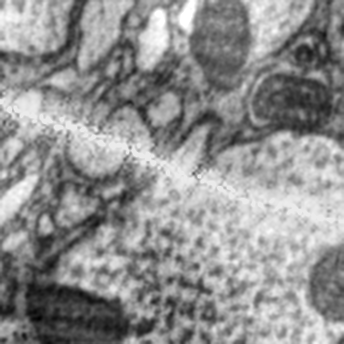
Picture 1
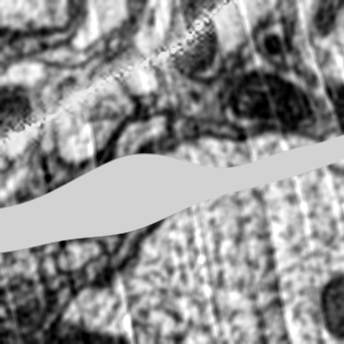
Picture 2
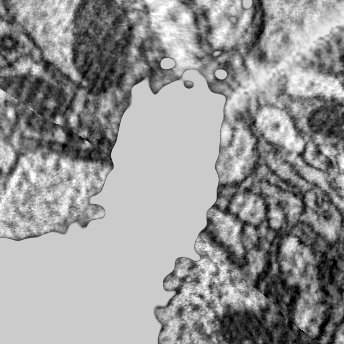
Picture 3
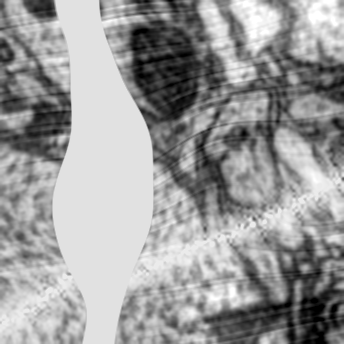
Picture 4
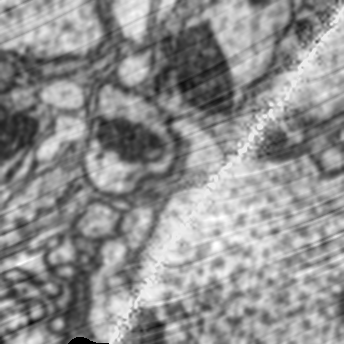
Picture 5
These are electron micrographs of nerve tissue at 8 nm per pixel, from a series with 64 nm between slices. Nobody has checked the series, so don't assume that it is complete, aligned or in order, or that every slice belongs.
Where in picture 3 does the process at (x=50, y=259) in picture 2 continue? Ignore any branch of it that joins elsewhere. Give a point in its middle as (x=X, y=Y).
(x=276, y=218)

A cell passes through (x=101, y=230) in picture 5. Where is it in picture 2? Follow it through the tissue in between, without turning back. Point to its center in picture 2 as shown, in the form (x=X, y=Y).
(x=76, y=253)

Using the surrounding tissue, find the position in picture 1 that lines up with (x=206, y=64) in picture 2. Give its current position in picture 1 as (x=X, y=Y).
(x=234, y=80)

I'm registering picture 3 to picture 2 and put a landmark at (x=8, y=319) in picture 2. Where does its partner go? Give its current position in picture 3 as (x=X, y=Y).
(x=315, y=269)

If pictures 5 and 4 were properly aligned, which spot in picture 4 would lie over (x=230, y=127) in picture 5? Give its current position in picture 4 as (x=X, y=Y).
(x=167, y=140)

